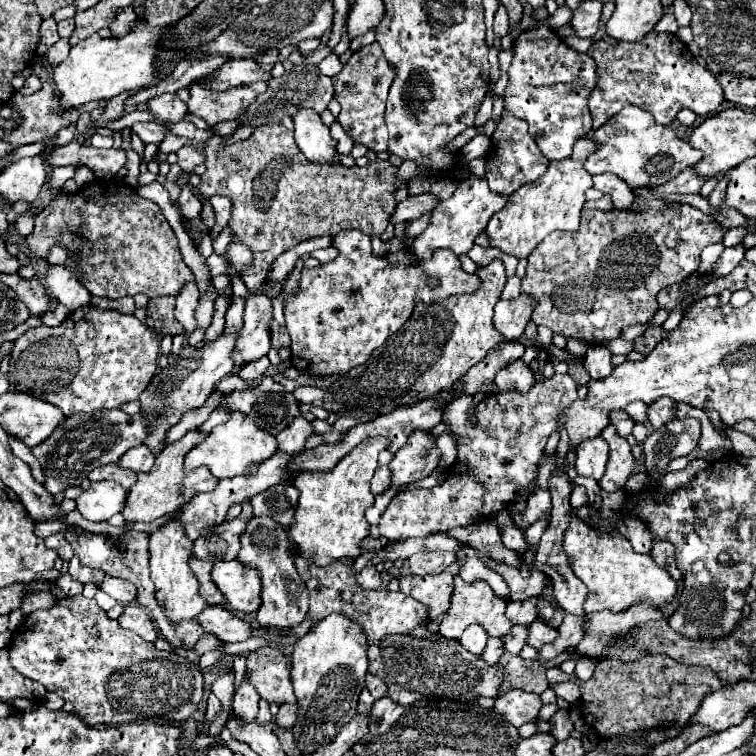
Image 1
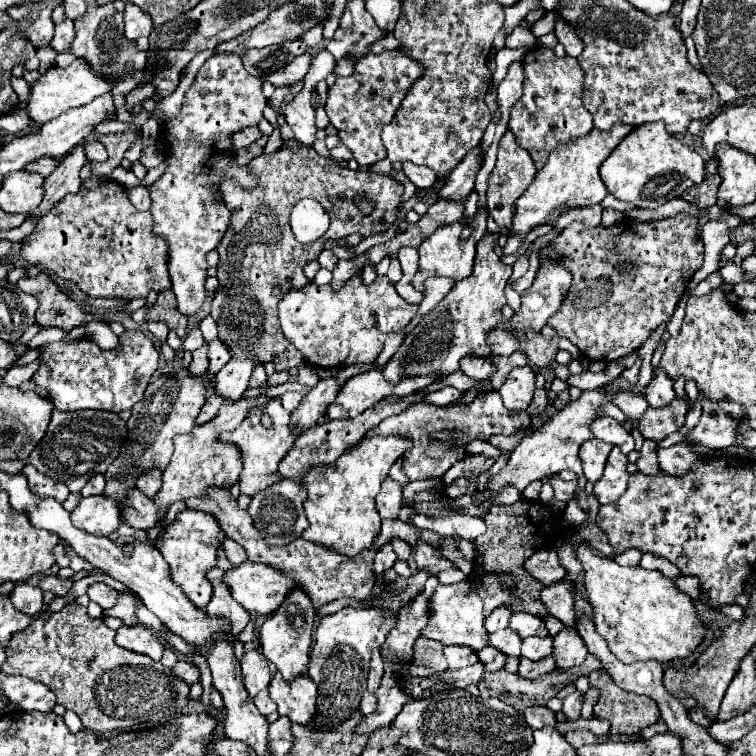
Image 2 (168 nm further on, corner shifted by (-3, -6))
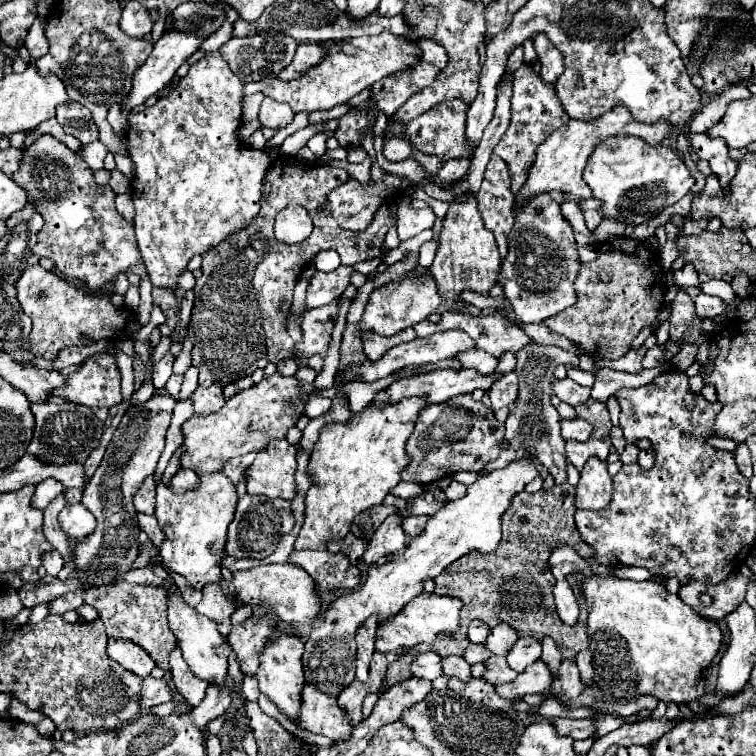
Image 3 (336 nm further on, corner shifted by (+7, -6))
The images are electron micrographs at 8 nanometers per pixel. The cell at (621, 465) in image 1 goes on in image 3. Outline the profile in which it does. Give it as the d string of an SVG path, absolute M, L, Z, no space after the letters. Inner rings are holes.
M589 458L579 472L579 484L575 492L575 508L587 508L587 510L601 510L611 500L611 476L607 472L607 462L601 462L599 458Z

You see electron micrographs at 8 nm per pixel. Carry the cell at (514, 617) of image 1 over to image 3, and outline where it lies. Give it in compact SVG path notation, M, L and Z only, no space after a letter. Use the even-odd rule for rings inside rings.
M469 644L467 646L467 652L463 654L463 658L469 662L469 664L477 664L477 662L485 662L489 658L489 652L485 650L483 644Z

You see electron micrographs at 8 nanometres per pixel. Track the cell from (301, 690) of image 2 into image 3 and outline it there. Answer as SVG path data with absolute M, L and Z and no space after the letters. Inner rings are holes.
M307 684L303 688L299 726L313 734L327 736L333 742L347 740L355 728L349 722L347 712L337 704L337 700L323 694L319 688L313 688L313 684Z

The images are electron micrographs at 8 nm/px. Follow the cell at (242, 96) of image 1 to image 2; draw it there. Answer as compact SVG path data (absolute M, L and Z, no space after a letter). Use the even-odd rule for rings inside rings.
M213 54L197 72L197 78L189 92L185 94L183 108L177 118L167 122L161 130L161 136L169 140L169 152L171 152L171 164L167 168L167 174L163 174L153 186L151 186L151 216L155 220L153 232L157 236L163 236L169 244L169 274L173 282L173 292L177 296L177 308L183 316L193 316L201 310L207 290L207 254L217 248L221 242L227 226L229 226L229 210L223 204L221 198L213 196L213 186L217 186L223 178L233 178L243 188L253 188L257 184L257 178L251 174L247 166L237 166L233 162L233 146L231 136L247 126L255 126L255 120L263 118L263 108L267 106L265 96L261 94L263 82L255 76L251 76L245 68L239 56L235 54Z

